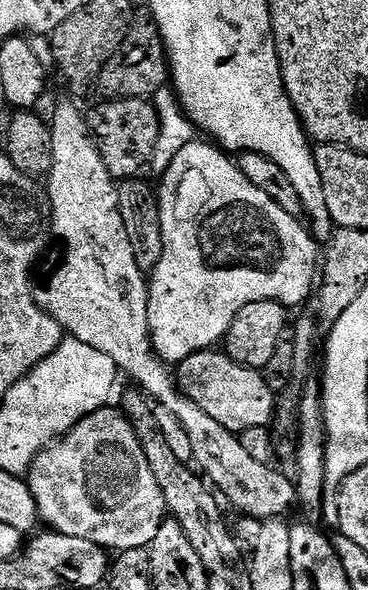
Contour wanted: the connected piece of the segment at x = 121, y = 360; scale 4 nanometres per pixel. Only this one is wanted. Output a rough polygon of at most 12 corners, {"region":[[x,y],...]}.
{"region":[[84,110],[50,118],[51,227],[35,302],[177,415],[202,476],[262,523],[294,480],[179,389],[149,281]]}

